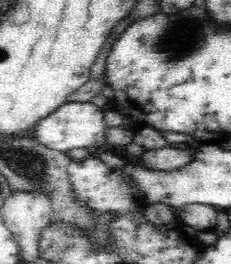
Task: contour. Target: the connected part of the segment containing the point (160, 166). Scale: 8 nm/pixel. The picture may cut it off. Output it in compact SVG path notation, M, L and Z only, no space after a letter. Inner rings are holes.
M173 145L158 150L144 150L139 158L139 164L142 168L152 171L174 172L184 168L194 160L192 149L176 149Z

